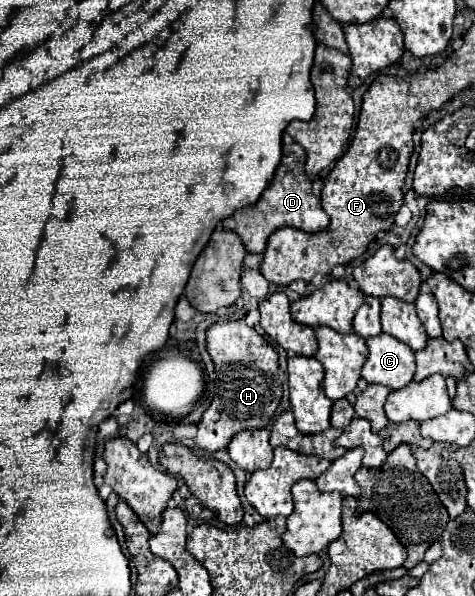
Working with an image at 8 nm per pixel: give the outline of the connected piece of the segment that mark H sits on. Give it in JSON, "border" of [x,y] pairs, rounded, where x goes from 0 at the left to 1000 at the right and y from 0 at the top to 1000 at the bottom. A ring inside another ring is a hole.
{"border":[[[512,535],[453,542],[436,555],[436,589],[453,609],[457,646],[444,680],[432,686],[411,743],[436,757],[478,753],[495,727],[512,720],[554,720],[575,710],[592,673],[592,639],[583,589]]]}

